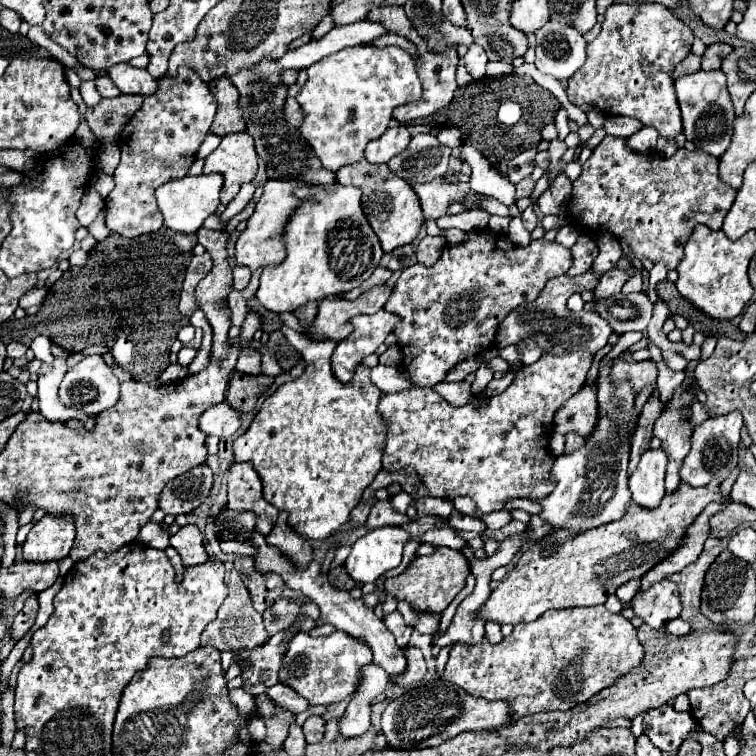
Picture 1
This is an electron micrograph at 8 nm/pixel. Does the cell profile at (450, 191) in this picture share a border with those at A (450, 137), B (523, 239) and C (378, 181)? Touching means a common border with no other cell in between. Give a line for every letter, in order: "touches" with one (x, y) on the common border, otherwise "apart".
A: apart
B: apart
C: touches (419, 202)

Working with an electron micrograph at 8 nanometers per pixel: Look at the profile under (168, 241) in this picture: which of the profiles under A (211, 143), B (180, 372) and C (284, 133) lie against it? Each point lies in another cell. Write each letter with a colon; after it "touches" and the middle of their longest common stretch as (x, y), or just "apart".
A: apart
B: touches (163, 370)
C: apart

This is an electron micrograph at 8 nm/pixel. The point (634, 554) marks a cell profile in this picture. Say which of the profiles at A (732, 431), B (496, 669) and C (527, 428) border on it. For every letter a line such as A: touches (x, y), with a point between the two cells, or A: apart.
A: touches (700, 486)
B: touches (558, 608)
C: apart

